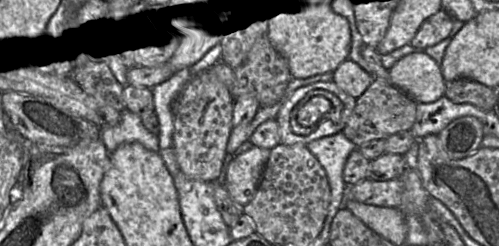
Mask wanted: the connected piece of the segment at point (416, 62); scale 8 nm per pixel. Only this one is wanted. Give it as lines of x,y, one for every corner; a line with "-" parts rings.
424,51
408,54
389,70
389,82
417,103
432,103
445,95
440,64

